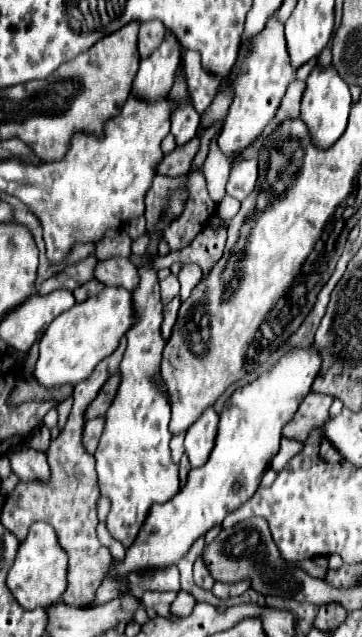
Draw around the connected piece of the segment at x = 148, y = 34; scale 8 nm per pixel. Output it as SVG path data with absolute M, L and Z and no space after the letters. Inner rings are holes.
M145 21L141 23L139 29L139 55L141 59L149 57L157 45L161 45L161 41L165 39L165 25L161 25L161 21Z

